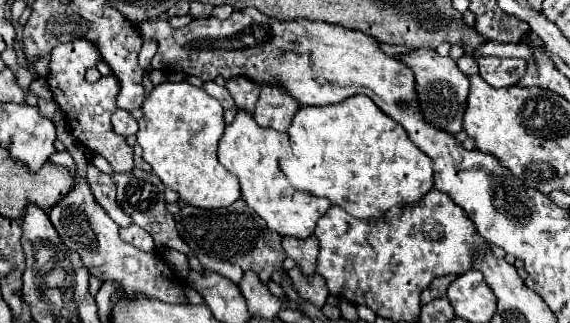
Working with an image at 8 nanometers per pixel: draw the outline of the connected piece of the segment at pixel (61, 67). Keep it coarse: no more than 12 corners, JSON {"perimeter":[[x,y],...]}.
{"perimeter":[[87,39],[57,45],[47,77],[73,137],[115,173],[133,147],[113,133],[119,81],[85,71],[99,61]]}

